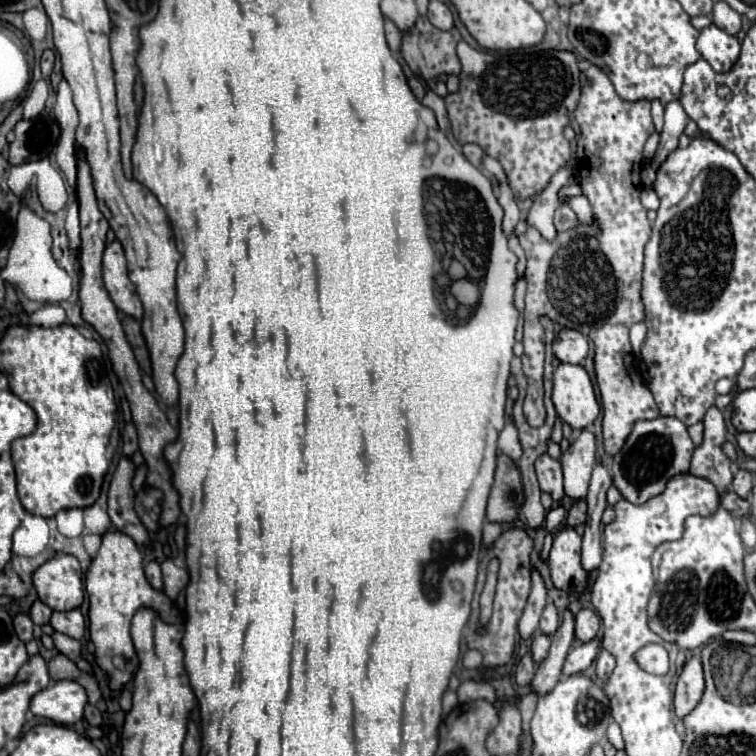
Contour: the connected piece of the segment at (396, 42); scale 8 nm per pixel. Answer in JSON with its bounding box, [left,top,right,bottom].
[384,19,402,53]

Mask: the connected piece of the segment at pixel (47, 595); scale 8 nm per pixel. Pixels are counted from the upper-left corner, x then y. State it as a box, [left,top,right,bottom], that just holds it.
[32,555,84,611]

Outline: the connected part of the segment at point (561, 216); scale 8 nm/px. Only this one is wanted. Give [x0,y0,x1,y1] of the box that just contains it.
[554,205,578,231]

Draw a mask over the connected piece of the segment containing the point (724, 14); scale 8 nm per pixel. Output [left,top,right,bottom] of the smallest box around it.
[712,1,742,35]

